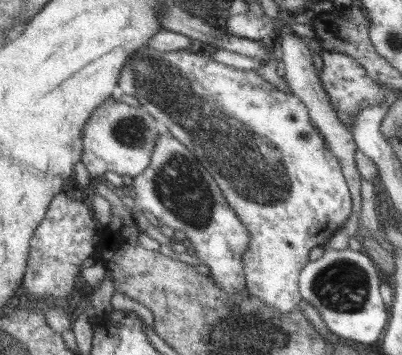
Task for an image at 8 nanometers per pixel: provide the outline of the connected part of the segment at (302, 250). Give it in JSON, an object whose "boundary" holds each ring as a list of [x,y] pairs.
{"boundary":[[[145,45],[143,49],[137,50],[137,53],[133,53],[132,57],[130,57],[130,61],[125,65],[124,71],[120,75],[118,92],[136,97],[141,106],[145,107],[148,112],[156,117],[157,121],[160,121],[167,128],[168,132],[176,136],[181,143],[185,144],[185,147],[189,148],[189,151],[195,154],[195,157],[218,183],[229,205],[243,221],[245,227],[248,228],[250,235],[249,249],[244,254],[244,269],[247,272],[247,294],[261,299],[262,302],[275,308],[281,314],[292,313],[293,309],[296,309],[297,305],[303,301],[303,296],[300,294],[300,271],[311,261],[312,250],[314,247],[325,246],[332,235],[345,226],[347,219],[351,217],[351,211],[353,211],[353,201],[351,200],[340,160],[337,160],[331,148],[327,149],[323,137],[311,125],[311,121],[309,121],[311,113],[307,113],[305,103],[299,101],[300,96],[295,97],[293,93],[279,90],[253,70],[237,70],[237,68],[229,67],[228,64],[219,63],[211,56],[205,55],[200,48],[162,52],[148,45]]]}

